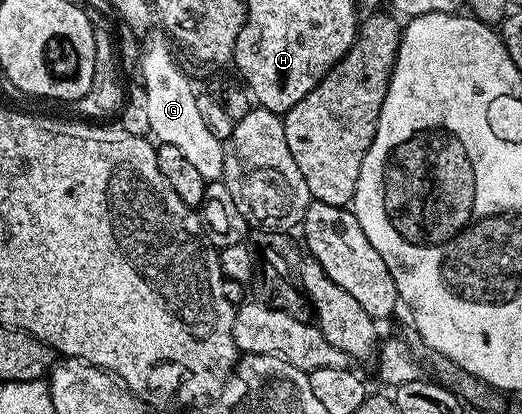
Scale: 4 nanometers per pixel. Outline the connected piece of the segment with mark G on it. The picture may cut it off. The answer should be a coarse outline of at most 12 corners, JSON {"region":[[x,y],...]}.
{"region":[[169,47],[142,53],[146,121],[207,183],[224,142],[200,116],[196,89]]}

